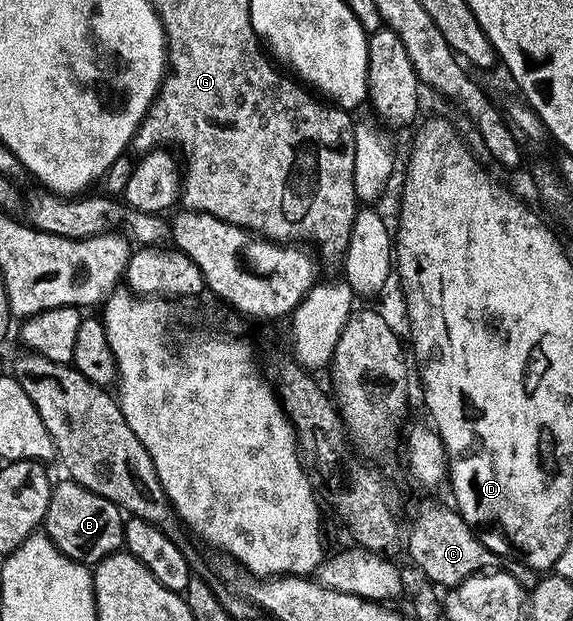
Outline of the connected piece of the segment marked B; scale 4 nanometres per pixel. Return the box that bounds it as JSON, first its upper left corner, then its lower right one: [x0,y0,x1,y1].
[44,477,126,565]

